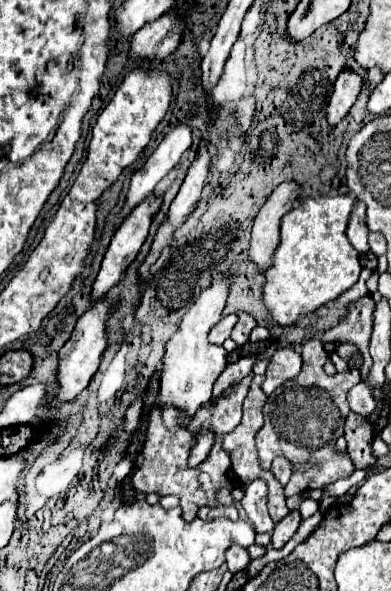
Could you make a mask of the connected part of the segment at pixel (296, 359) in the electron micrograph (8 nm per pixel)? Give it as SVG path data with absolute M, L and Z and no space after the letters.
M279 348L271 360L269 360L269 366L267 366L267 372L265 372L265 380L263 382L264 393L269 396L279 386L283 385L283 382L295 378L299 372L301 372L301 366L303 366L303 358L297 350L293 348Z

